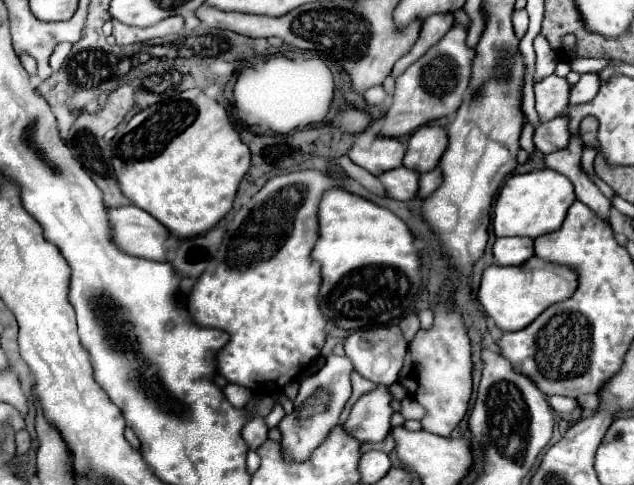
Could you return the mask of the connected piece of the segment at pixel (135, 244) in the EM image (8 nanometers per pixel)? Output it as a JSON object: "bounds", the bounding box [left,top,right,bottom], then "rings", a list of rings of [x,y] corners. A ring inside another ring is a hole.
{"bounds":[107,206,169,260],"rings":[[[119,206],[107,208],[111,240],[131,256],[147,258],[147,260],[165,260],[165,240],[169,232],[155,222],[153,216],[135,208],[135,206]]]}

